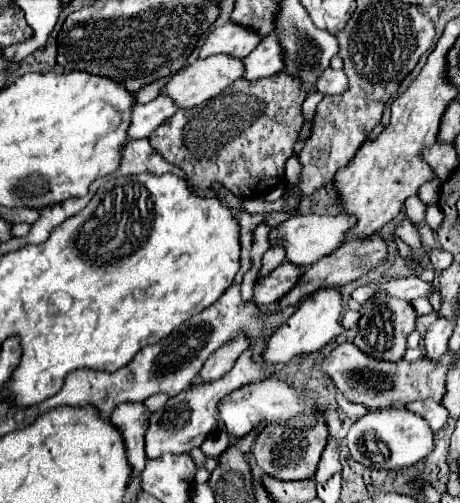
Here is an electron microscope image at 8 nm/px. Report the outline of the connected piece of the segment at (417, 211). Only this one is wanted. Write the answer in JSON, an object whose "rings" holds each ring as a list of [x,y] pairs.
{"rings":[[[410,196],[404,204],[404,212],[408,214],[408,218],[414,224],[420,224],[424,220],[424,212],[426,212],[426,204],[422,204],[422,200],[418,196]]]}

